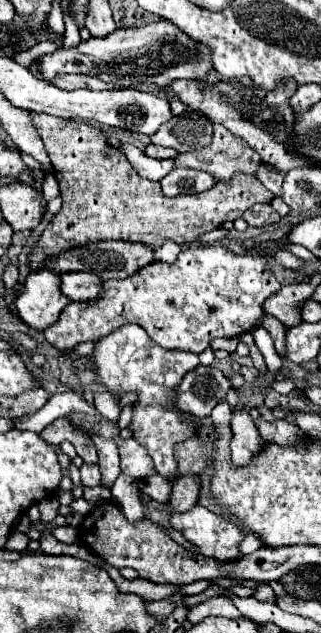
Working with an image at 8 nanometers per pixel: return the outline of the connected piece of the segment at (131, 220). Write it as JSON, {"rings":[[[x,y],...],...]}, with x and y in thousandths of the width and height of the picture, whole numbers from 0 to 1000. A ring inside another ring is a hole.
{"rings":[[[97,177],[97,186],[115,199],[115,209],[140,227],[140,237],[159,250],[171,281],[190,294],[190,313],[196,329],[165,341],[165,348],[146,354],[146,360],[128,370],[128,379],[115,392],[97,401],[97,427],[128,427],[134,414],[171,398],[202,395],[215,389],[252,389],[259,382],[302,382],[302,379],[396,379],[396,382],[439,382],[470,392],[495,392],[514,379],[539,379],[551,385],[595,385],[614,379],[620,370],[682,360],[701,348],[738,348],[757,341],[769,329],[788,322],[838,322],[850,316],[850,303],[838,303],[794,278],[769,275],[732,275],[720,288],[676,288],[657,300],[639,300],[626,306],[558,306],[545,313],[526,313],[502,303],[495,288],[470,288],[458,281],[439,281],[414,262],[383,250],[383,240],[321,218],[315,205],[302,199],[283,199],[271,193],[234,193],[184,183],[153,180],[115,180]]]}

